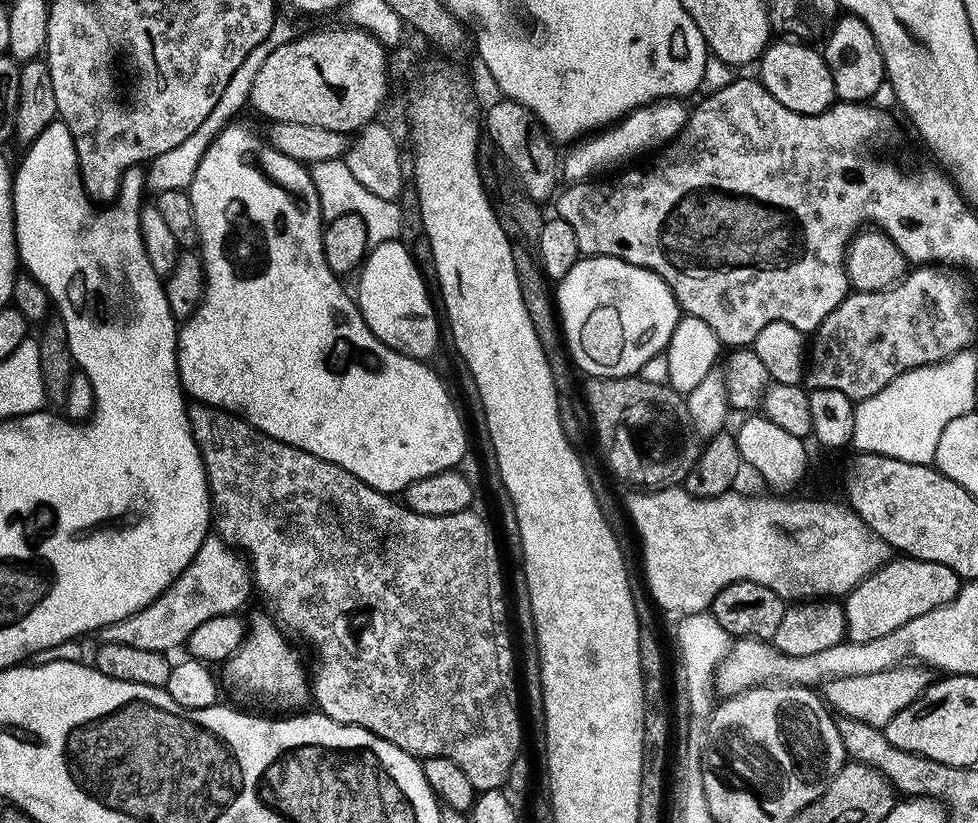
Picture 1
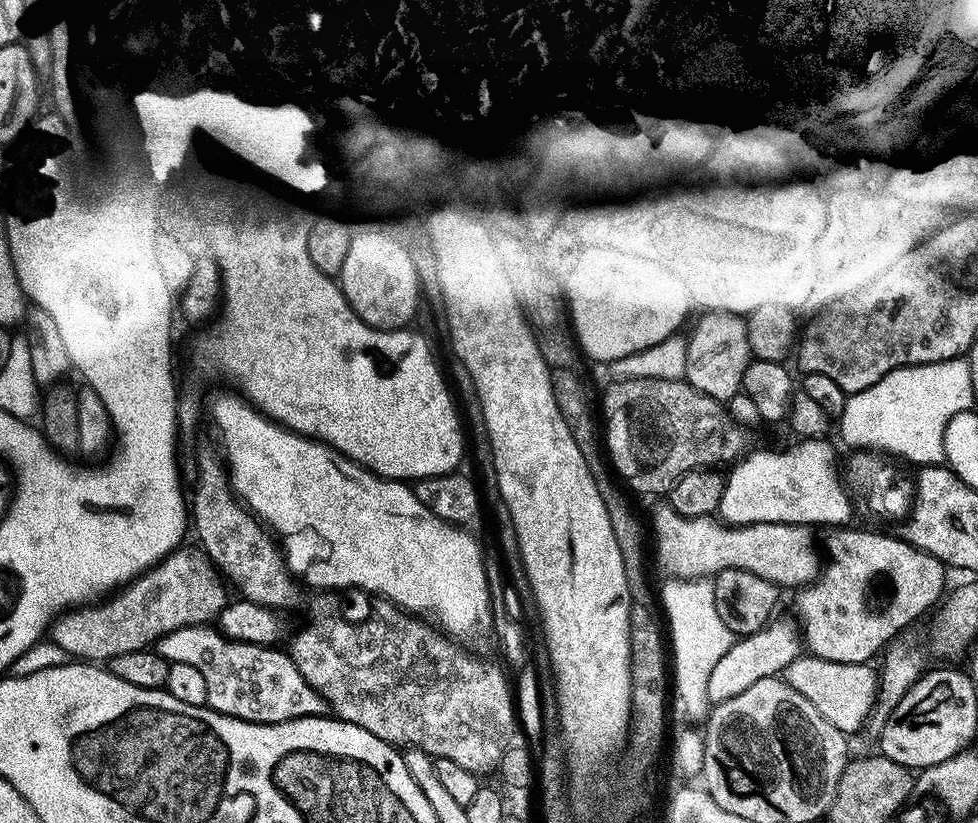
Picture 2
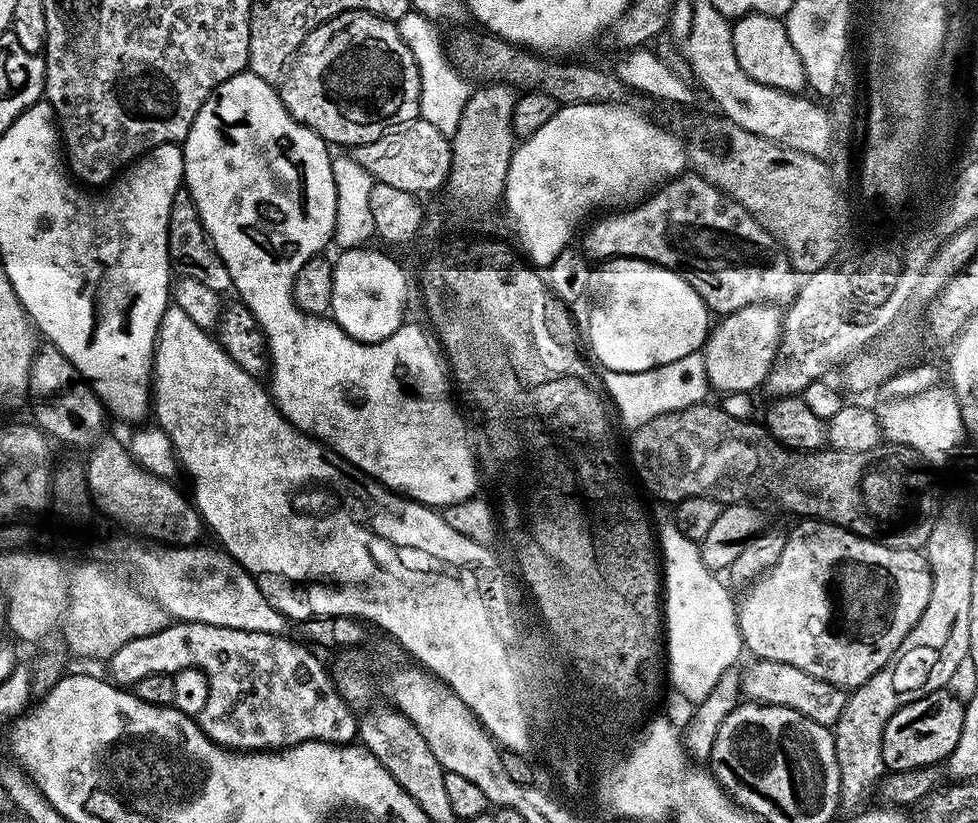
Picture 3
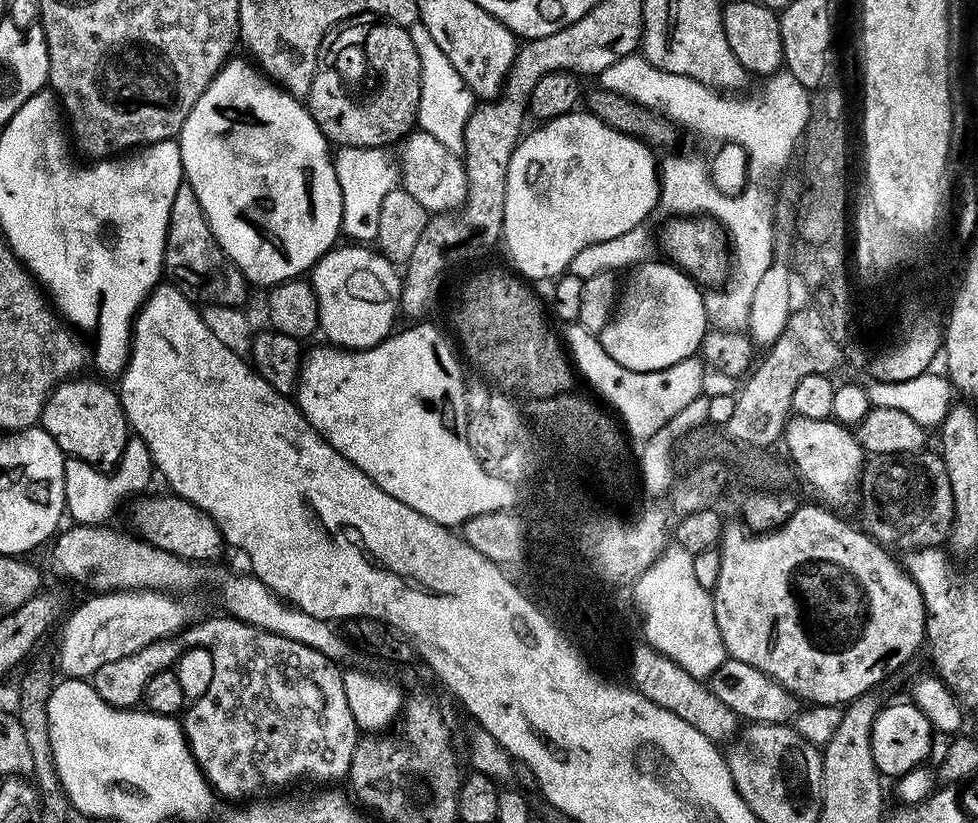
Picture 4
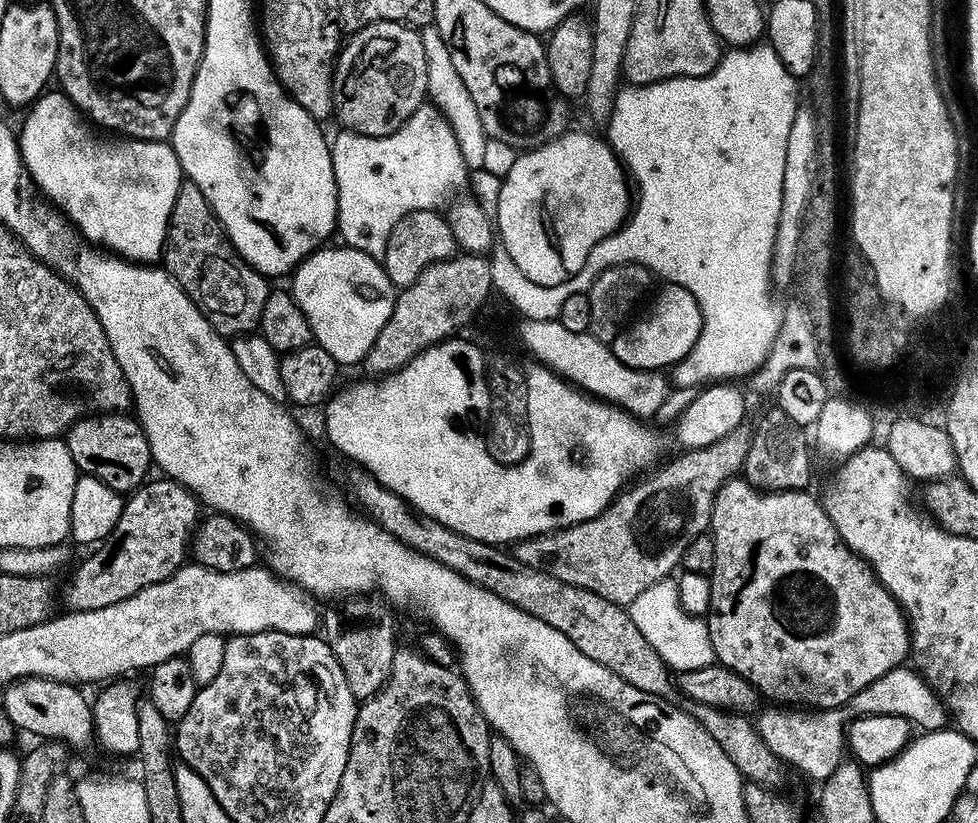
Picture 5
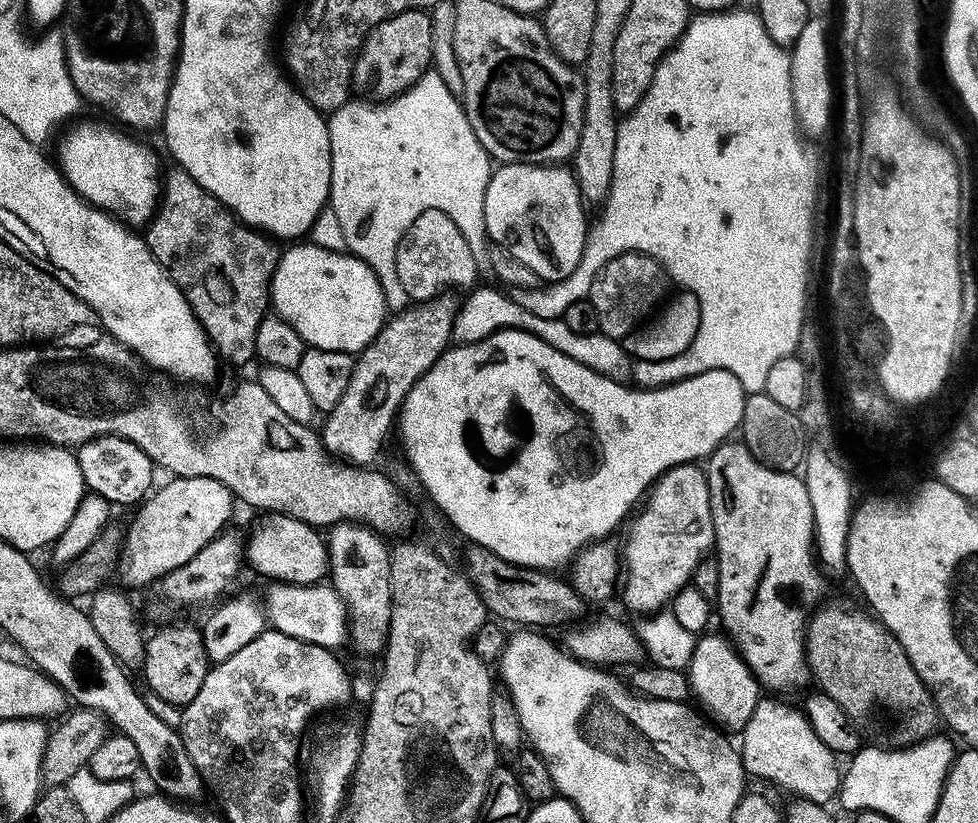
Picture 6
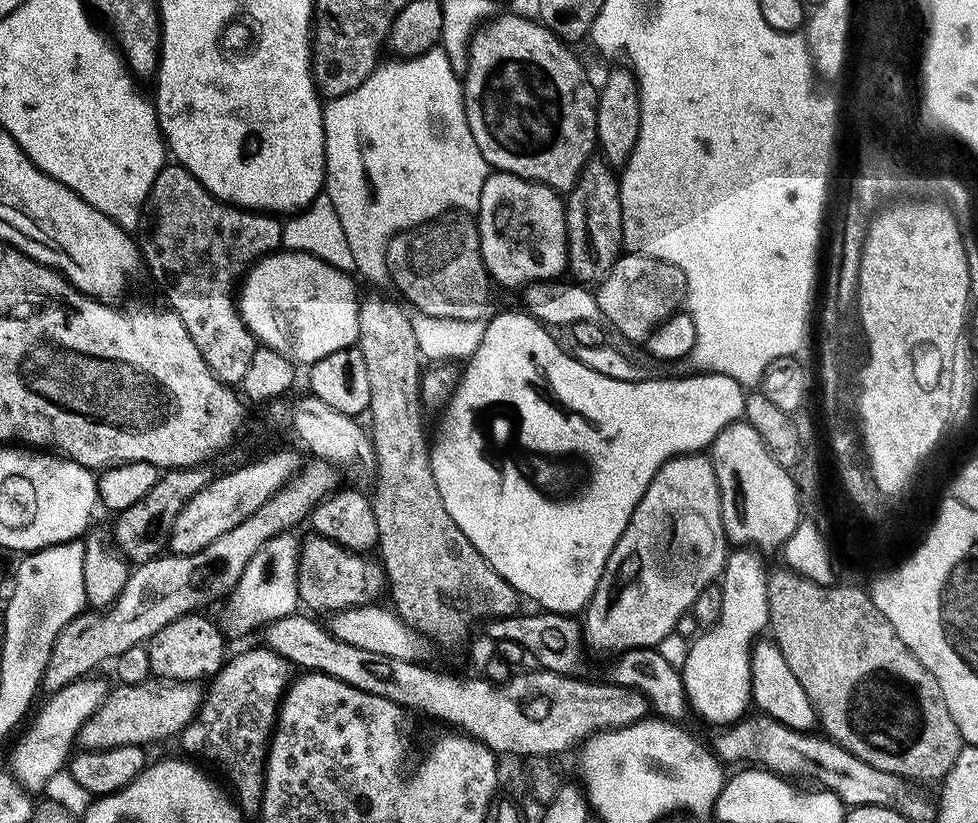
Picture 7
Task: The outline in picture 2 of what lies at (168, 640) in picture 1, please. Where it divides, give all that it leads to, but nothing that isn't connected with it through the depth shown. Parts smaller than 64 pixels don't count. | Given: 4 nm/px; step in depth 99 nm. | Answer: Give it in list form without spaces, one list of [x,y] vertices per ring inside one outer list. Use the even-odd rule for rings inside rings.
[[[177,550],[168,557],[167,560],[156,565],[155,568],[149,569],[143,576],[139,577],[135,582],[127,585],[123,590],[117,591],[111,598],[105,599],[103,602],[93,603],[91,606],[80,606],[75,610],[69,610],[59,617],[53,623],[50,629],[50,640],[57,644],[64,652],[69,652],[69,657],[75,658],[80,662],[107,662],[118,658],[118,654],[130,654],[131,652],[143,652],[151,649],[153,645],[163,639],[164,636],[172,631],[182,630],[183,627],[194,627],[196,625],[207,625],[209,622],[215,621],[220,612],[223,611],[226,605],[224,599],[224,588],[220,585],[221,577],[218,575],[216,568],[203,555],[195,556],[192,552],[184,552],[185,550]]]

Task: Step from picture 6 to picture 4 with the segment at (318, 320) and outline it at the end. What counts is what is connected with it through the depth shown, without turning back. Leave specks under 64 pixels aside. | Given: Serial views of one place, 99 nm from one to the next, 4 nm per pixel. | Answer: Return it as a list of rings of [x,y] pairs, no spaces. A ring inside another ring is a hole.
[[[348,246],[352,248],[333,247],[331,252],[320,257],[317,264],[310,269],[312,292],[317,296],[318,314],[320,315],[319,331],[328,335],[327,343],[349,350],[372,348],[393,331],[398,309],[400,307],[401,277],[391,260],[381,256],[379,251],[368,246]]]

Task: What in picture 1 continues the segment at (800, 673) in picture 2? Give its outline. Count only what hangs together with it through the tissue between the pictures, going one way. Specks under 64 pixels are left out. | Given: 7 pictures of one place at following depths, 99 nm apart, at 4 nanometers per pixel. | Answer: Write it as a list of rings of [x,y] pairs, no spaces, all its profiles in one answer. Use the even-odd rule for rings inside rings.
[[[905,662],[895,668],[882,670],[878,674],[858,674],[829,680],[823,685],[822,696],[831,709],[837,713],[841,712],[841,717],[866,722],[883,730],[890,722],[890,718],[898,714],[898,710],[910,706],[910,702],[917,700],[927,690],[929,683],[930,672],[927,667]]]

